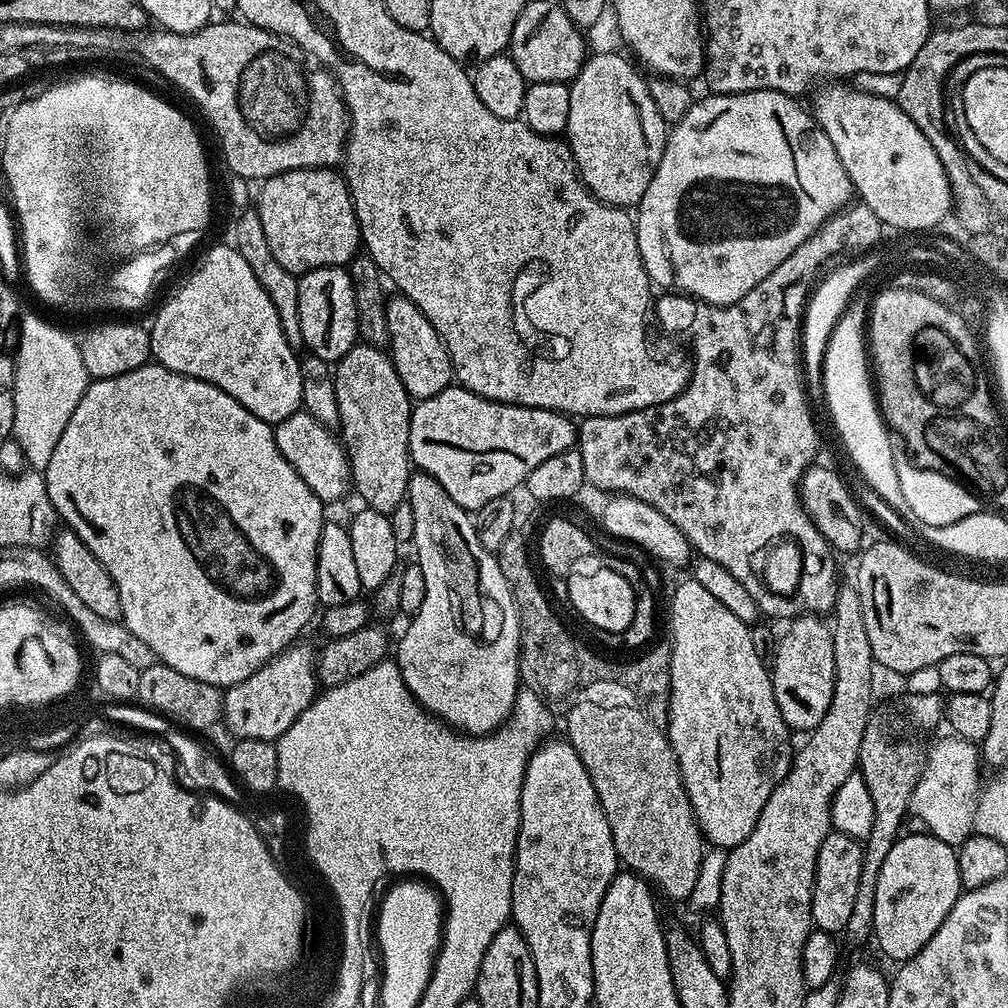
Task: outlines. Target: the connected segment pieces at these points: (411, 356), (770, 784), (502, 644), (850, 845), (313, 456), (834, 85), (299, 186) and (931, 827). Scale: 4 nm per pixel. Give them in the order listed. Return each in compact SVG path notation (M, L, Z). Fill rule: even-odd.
M393 295L386 304L386 322L389 326L387 347L390 349L392 364L398 370L398 378L402 378L402 386L413 401L428 400L453 383L452 360L448 357L448 348L434 326L430 326L426 314L422 314L414 302L410 302L406 296Z
M685 578L672 592L672 665L668 741L678 758L680 777L696 815L700 835L713 848L737 848L754 830L766 798L786 778L794 755L793 733L778 710L772 674L766 661L754 651L749 625L743 624L703 586Z
M419 470L413 471L412 477L408 480L406 508L412 511L412 544L416 547L414 563L422 570L422 578L426 578L426 598L422 598L422 606L418 606L418 610L411 613L409 620L412 621L409 622L404 637L397 644L395 641L394 644L394 659L397 666L400 667L402 682L406 682L410 694L424 707L425 712L447 724L449 728L469 736L486 736L489 732L499 728L511 716L512 708L516 705L516 694L522 687L520 679L520 618L516 615L516 603L512 597L512 591L502 574L499 559L493 553L487 552L482 546L482 542L478 542L476 525L469 509L458 506L458 502L454 502L454 498L450 498L450 494L446 494L446 490L442 490L442 486L438 486L438 482L434 478L430 478L430 474Z
M833 830L822 838L812 891L812 922L819 931L843 933L850 914L854 911L854 898L858 895L858 882L862 878L864 844L850 834Z
M303 410L290 414L281 424L275 425L278 450L282 450L282 458L290 462L290 466L310 486L312 493L320 500L331 502L340 500L350 492L352 471L348 465L348 454L341 437L333 429L318 422Z
M828 82L825 88L815 89L816 97L810 103L820 129L834 142L834 150L838 150L838 158L850 178L855 195L867 208L878 214L880 223L892 228L905 228L905 233L920 234L935 224L943 222L954 208L950 182L946 178L946 170L942 170L942 162L938 162L938 154L934 154L934 146L930 146L927 138L922 138L922 130L906 118L906 114L895 100L876 97L864 93L848 82Z
M330 168L290 170L269 176L259 188L260 197L255 197L254 207L258 218L262 218L262 230L266 230L266 242L274 258L278 258L286 270L303 274L316 268L348 266L361 251L360 227L352 205L352 195L348 193L347 180L339 171Z
M945 735L945 740L940 740L932 748L932 756L927 757L924 773L920 781L914 786L914 794L910 805L911 815L917 816L925 824L931 835L937 836L942 842L959 846L967 836L973 835L976 828L976 807L980 804L980 768L982 757L977 745L970 740L963 740L961 736Z

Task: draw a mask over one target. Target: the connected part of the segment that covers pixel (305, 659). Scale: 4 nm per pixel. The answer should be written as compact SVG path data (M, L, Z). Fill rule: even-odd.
M299 644L285 648L257 672L250 674L250 678L233 684L224 692L222 724L233 732L236 740L279 740L286 730L290 730L294 718L298 718L298 714L302 714L302 710L316 699L316 652L308 644Z

